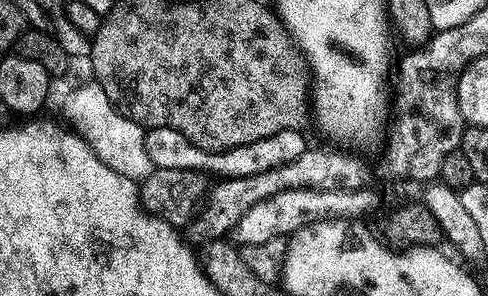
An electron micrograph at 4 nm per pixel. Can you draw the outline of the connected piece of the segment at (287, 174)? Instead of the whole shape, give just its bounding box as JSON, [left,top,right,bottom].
[185,148,363,244]

